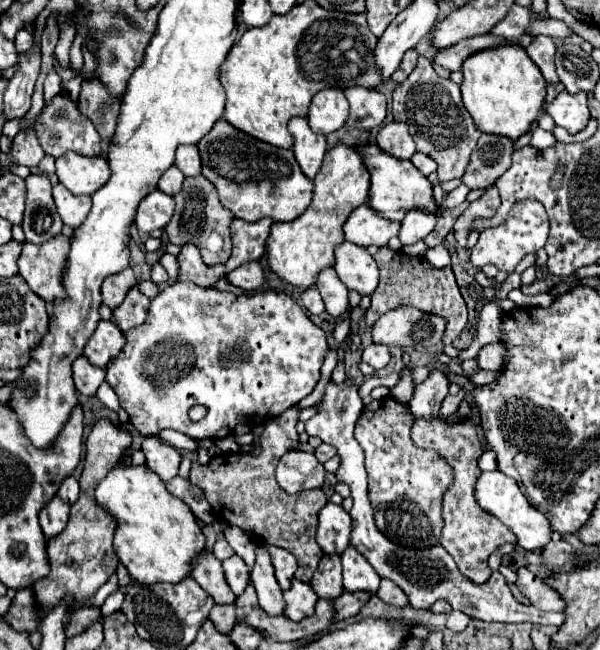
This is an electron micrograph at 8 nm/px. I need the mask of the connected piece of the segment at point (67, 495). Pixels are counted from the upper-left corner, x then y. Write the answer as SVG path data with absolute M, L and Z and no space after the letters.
M68 476L64 482L62 482L62 486L60 486L60 490L58 490L58 496L66 502L66 504L74 504L76 500L78 500L78 480L76 478L72 478L72 476Z

